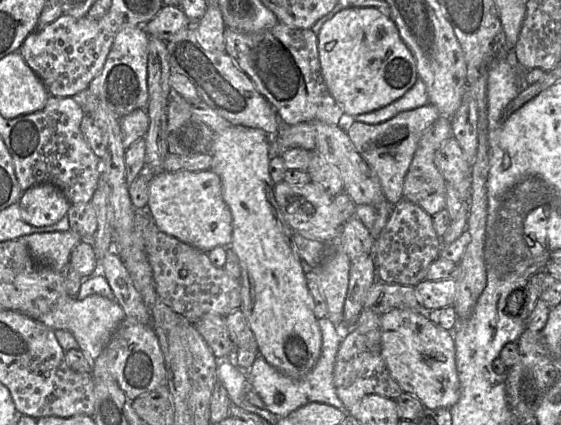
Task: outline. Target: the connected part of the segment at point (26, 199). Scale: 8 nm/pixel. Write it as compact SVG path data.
M39 183L22 193L19 210L24 222L49 226L67 215L71 203L64 193L51 183Z

